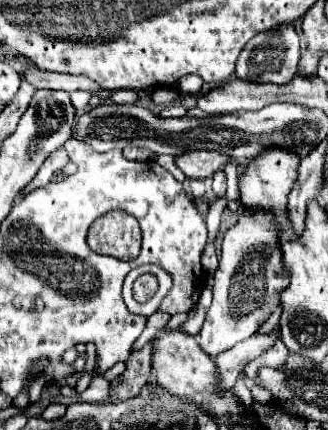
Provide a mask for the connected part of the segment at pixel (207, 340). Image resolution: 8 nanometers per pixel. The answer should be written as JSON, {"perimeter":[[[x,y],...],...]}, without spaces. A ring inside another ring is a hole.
{"perimeter":[[[243,207],[239,221],[223,235],[219,269],[215,271],[213,303],[207,309],[199,333],[199,345],[210,357],[249,339],[279,307],[281,289],[289,283],[279,245],[281,229],[275,225],[275,213],[261,207]]]}

